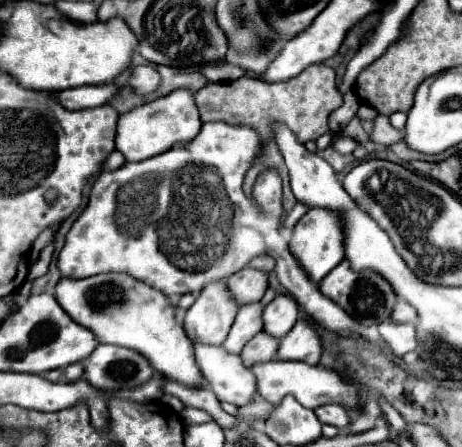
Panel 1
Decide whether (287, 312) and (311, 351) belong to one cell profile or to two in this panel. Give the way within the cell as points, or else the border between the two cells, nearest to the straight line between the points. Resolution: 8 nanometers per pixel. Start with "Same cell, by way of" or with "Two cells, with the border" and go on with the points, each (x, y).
Two cells, with the border (280, 340), (283, 337), (285, 337), (287, 333), (289, 333), (289, 331), (295, 326), (295, 323), (298, 321), (298, 318), (301, 316)

